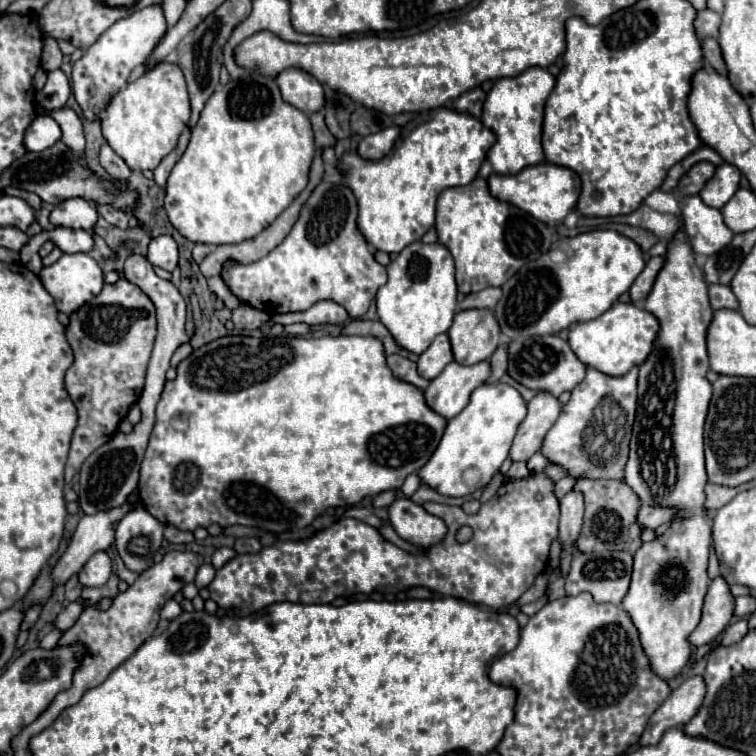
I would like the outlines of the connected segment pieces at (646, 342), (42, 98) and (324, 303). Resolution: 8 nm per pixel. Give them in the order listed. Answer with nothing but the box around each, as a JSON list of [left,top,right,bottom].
[[569,302,659,376],[37,70,71,110],[271,300,349,326]]

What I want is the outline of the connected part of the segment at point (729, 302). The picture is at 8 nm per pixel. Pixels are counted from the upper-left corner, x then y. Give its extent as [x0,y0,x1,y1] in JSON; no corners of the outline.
[709,284,737,310]

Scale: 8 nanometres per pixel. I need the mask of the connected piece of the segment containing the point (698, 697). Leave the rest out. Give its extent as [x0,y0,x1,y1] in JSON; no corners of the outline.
[641,676,705,744]

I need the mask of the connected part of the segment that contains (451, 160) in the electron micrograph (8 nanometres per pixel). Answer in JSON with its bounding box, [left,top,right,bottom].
[339,106,495,254]

